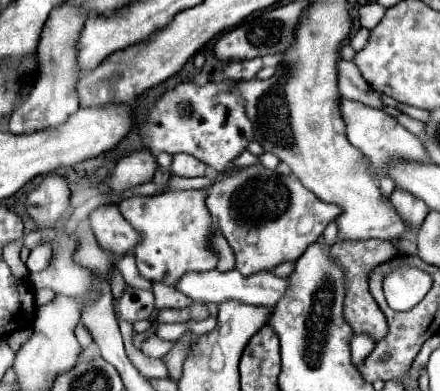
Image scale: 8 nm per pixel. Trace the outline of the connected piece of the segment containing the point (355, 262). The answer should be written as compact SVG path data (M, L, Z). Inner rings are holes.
M366 239L366 241L336 241L330 249L328 249L328 255L330 259L342 267L344 271L344 285L346 285L346 297L344 297L344 317L346 321L350 323L350 327L354 331L366 331L368 335L374 335L376 341L380 341L384 335L386 335L386 319L384 319L384 313L380 311L378 303L374 301L374 297L370 295L368 291L368 275L370 271L384 263L384 261L390 261L398 255L396 247L390 243L390 241L378 241L378 239Z

